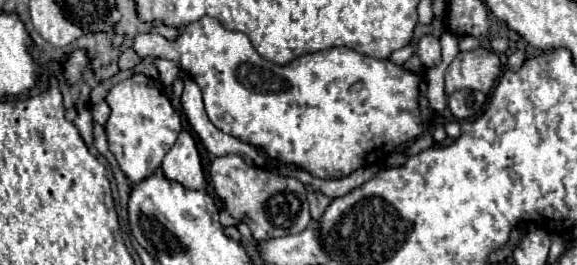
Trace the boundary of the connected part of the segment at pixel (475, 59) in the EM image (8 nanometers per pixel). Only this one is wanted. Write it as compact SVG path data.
M477 48L471 52L459 52L445 72L445 94L449 96L457 90L469 88L489 96L499 76L501 76L501 60L493 50Z

